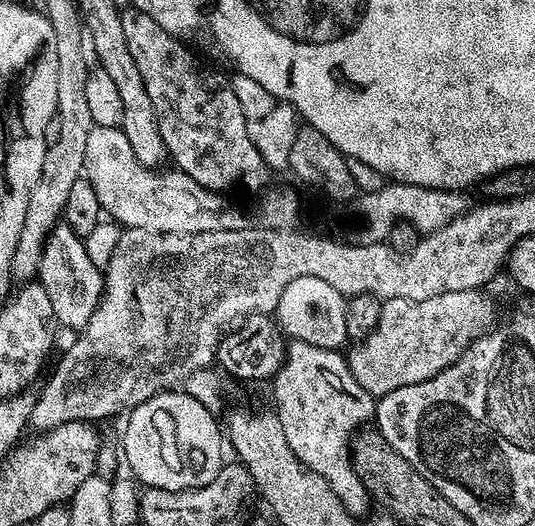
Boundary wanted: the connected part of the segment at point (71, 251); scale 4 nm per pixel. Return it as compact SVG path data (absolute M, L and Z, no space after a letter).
M65 223L51 230L41 255L37 280L45 287L49 299L53 302L56 322L67 329L82 331L89 323L93 311L103 296L105 273L93 259L89 259L86 244Z

